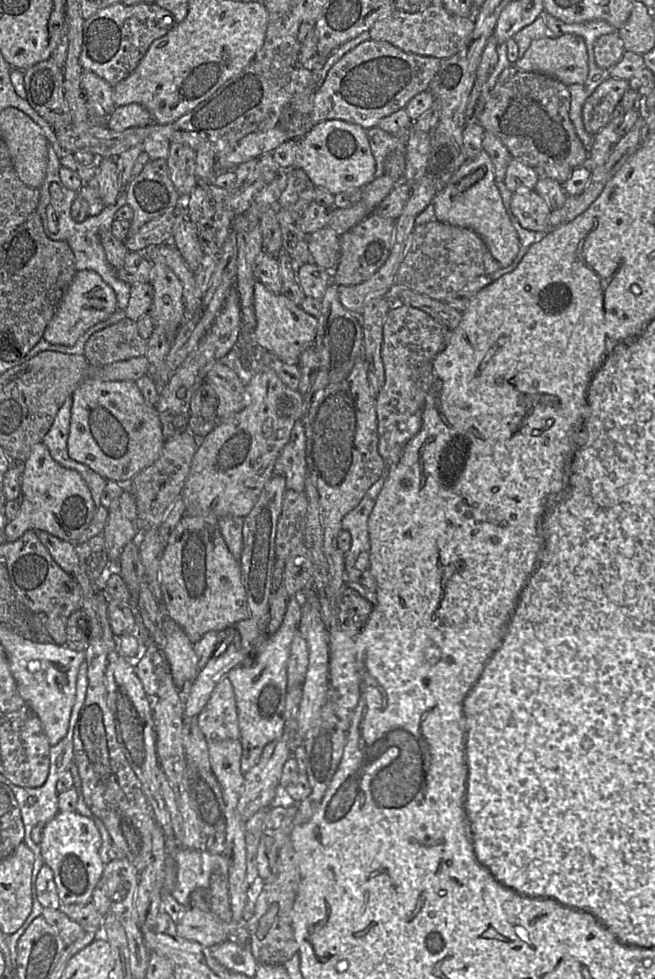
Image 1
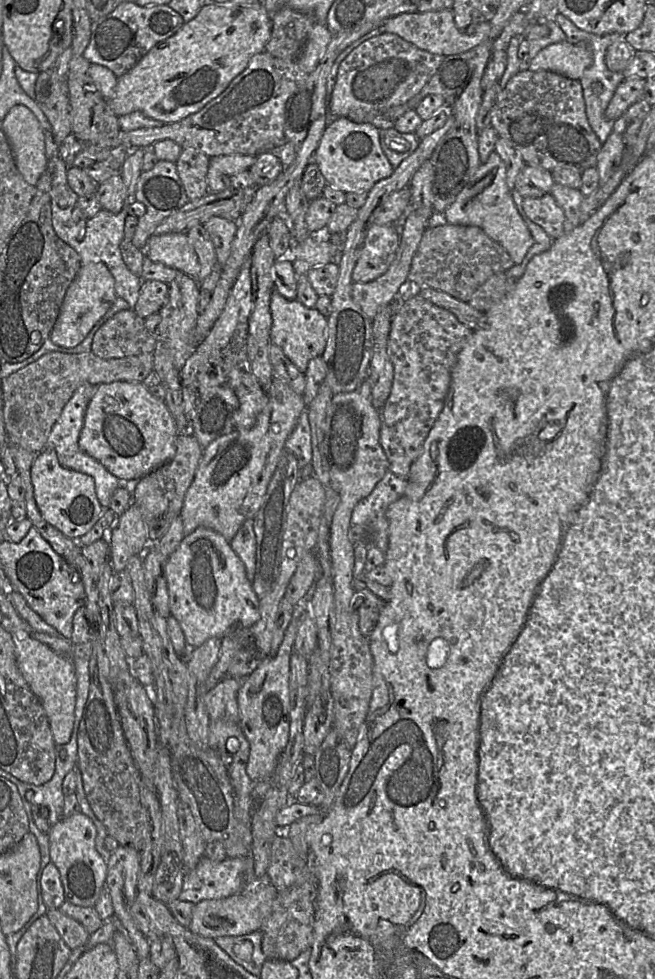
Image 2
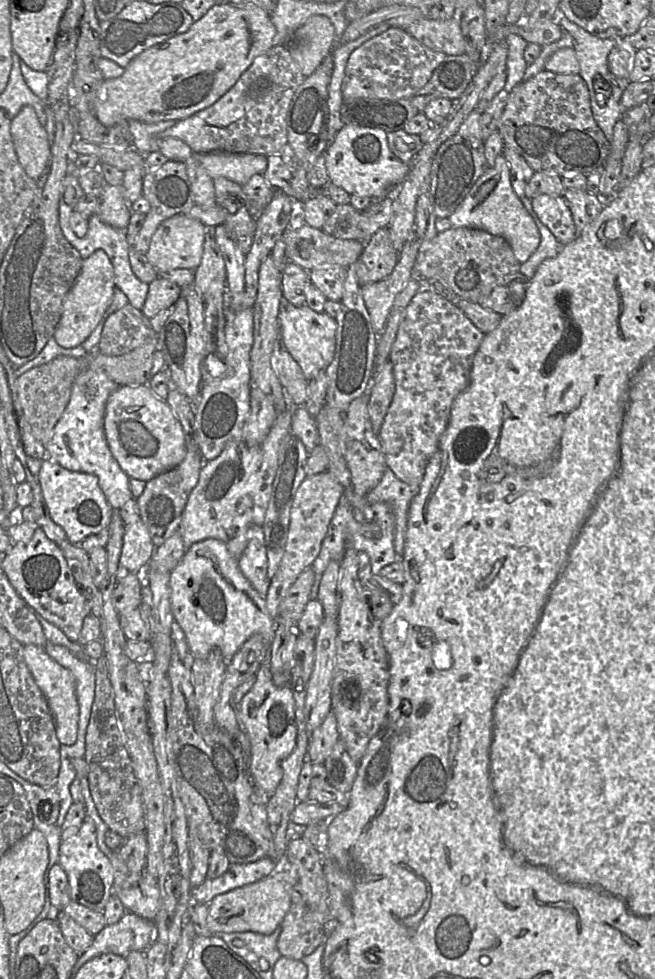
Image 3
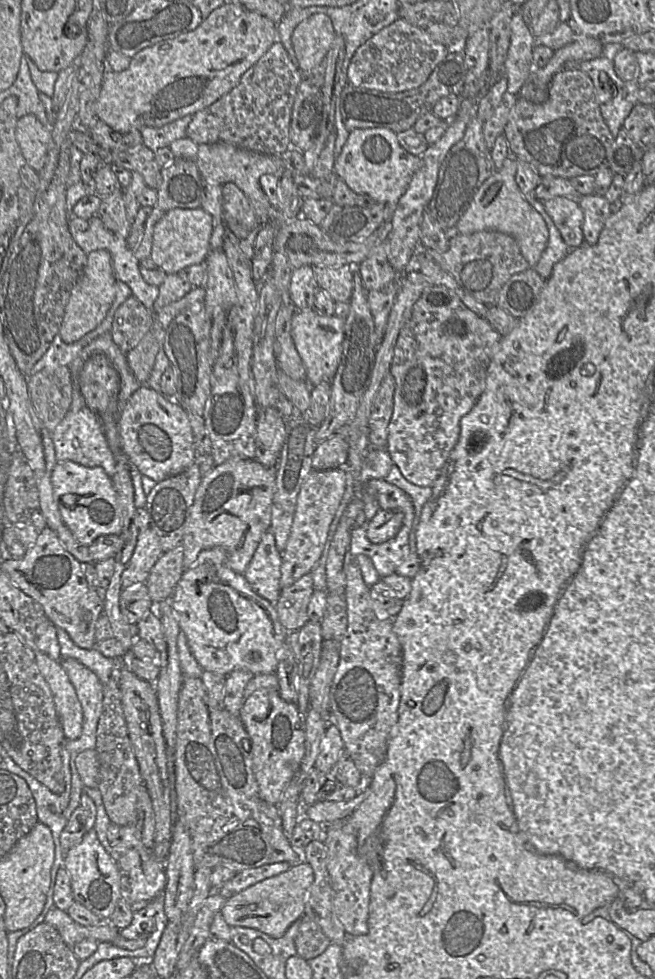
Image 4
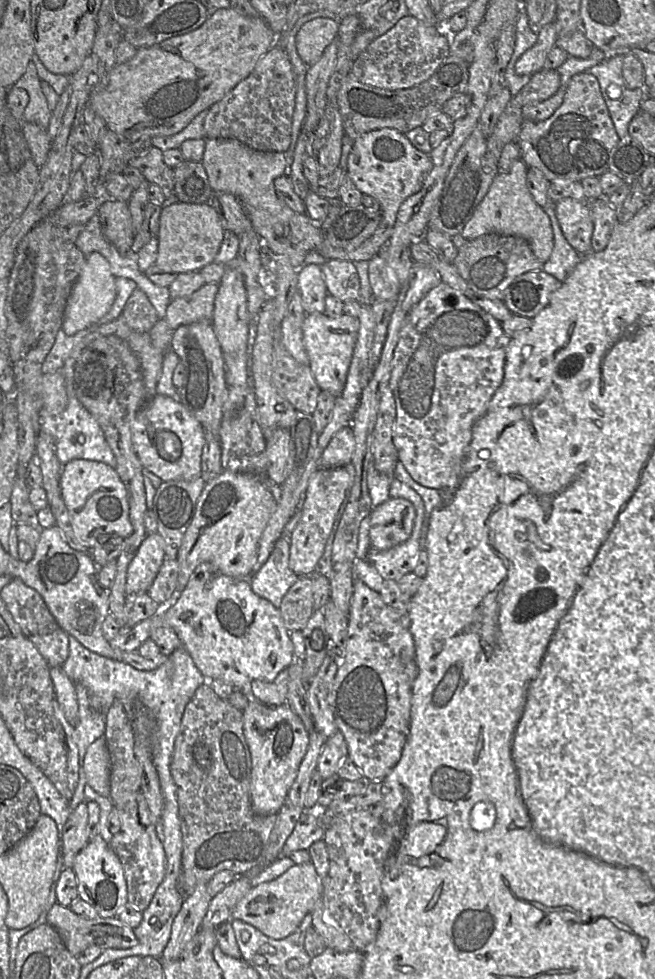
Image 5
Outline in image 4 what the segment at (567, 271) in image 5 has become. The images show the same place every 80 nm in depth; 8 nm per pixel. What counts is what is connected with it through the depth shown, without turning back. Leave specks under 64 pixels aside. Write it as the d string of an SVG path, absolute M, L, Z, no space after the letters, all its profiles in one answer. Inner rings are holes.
M536 199L526 200L543 217L549 232L547 246L543 251L539 262L533 267L543 279L547 280L551 276L554 265L568 254L570 248L563 241L553 220L546 212L543 202L539 202Z

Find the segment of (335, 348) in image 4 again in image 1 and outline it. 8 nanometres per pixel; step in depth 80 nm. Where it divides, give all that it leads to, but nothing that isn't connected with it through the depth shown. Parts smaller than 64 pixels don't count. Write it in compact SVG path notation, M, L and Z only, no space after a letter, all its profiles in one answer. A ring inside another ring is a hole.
M259 281L254 284L253 304L256 317L253 340L260 348L275 354L283 362L298 365L301 353L314 344L318 319L286 296L273 293Z

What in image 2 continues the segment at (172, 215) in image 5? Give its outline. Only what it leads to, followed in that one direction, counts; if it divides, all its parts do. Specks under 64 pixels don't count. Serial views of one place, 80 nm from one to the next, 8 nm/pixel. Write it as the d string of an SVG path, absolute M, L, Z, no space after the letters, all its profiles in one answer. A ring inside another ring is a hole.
M185 232L152 235L144 254L153 262L176 269L195 281L198 279L200 264Z

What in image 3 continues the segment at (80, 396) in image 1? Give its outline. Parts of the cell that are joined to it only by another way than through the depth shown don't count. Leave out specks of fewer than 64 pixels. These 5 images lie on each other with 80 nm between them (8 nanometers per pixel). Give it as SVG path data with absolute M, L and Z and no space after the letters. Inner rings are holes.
M148 384L117 387L107 399L103 426L113 457L130 479L147 482L178 466L188 452L181 423Z

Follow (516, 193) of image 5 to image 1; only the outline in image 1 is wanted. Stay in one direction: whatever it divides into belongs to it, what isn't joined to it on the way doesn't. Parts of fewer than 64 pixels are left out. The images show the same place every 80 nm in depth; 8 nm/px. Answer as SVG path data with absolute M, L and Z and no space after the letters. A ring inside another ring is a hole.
M485 151L475 158L467 159L448 185L436 193L432 205L437 221L474 231L502 267L512 264L519 252L520 242L496 186L494 165Z

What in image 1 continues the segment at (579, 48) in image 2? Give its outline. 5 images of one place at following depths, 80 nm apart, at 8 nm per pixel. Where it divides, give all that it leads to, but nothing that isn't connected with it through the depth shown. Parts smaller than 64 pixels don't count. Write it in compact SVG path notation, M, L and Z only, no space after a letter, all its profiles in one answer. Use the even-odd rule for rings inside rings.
M572 34L533 41L513 65L525 72L547 74L567 86L583 83L589 71L585 41Z

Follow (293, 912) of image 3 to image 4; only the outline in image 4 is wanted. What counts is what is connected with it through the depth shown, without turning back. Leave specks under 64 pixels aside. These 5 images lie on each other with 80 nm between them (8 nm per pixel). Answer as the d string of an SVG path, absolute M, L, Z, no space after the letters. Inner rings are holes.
M307 916L300 918L298 934L295 938L297 956L308 960L320 955L330 944L320 927Z

